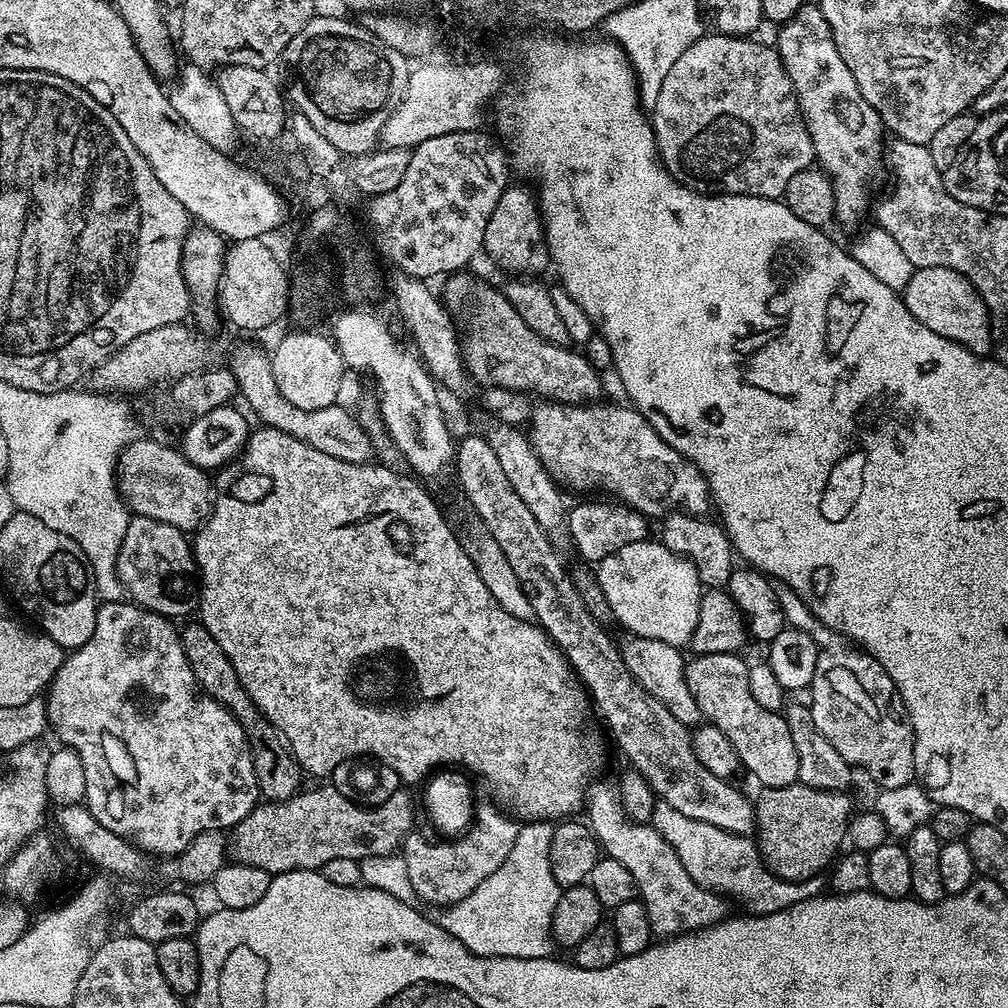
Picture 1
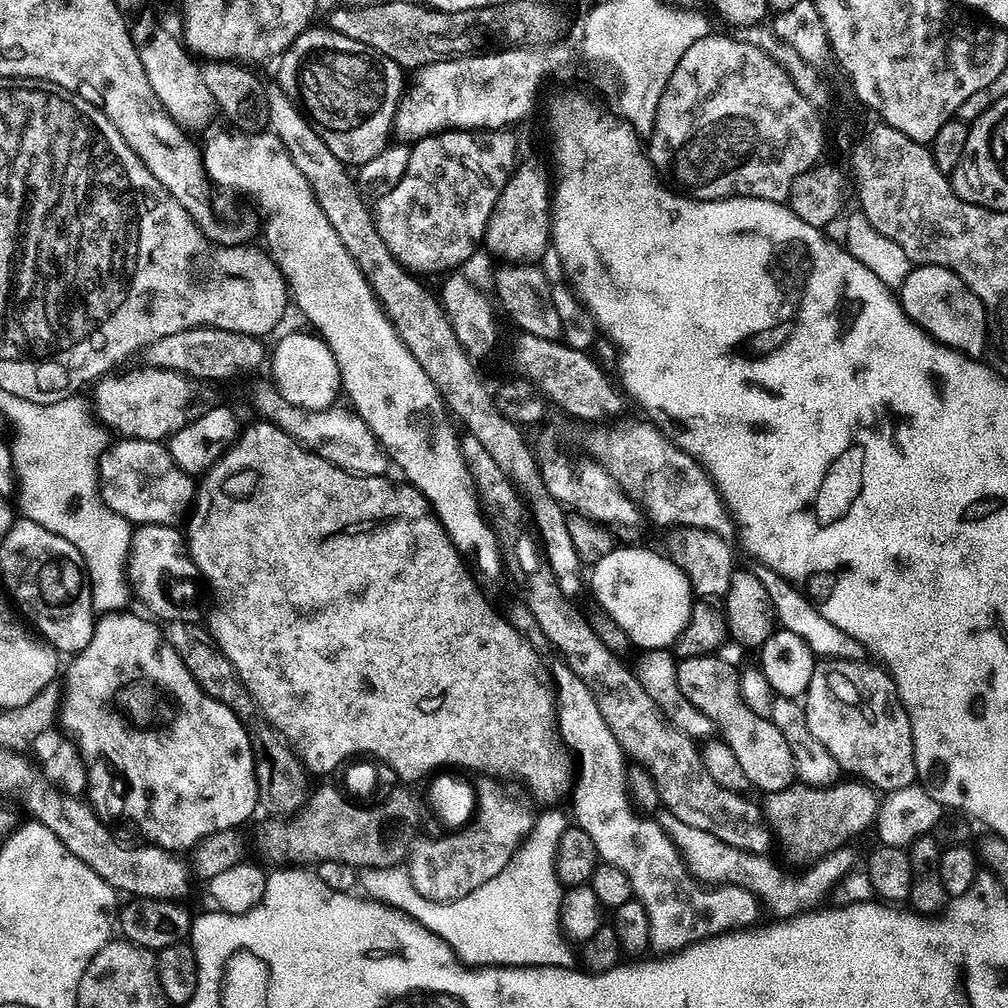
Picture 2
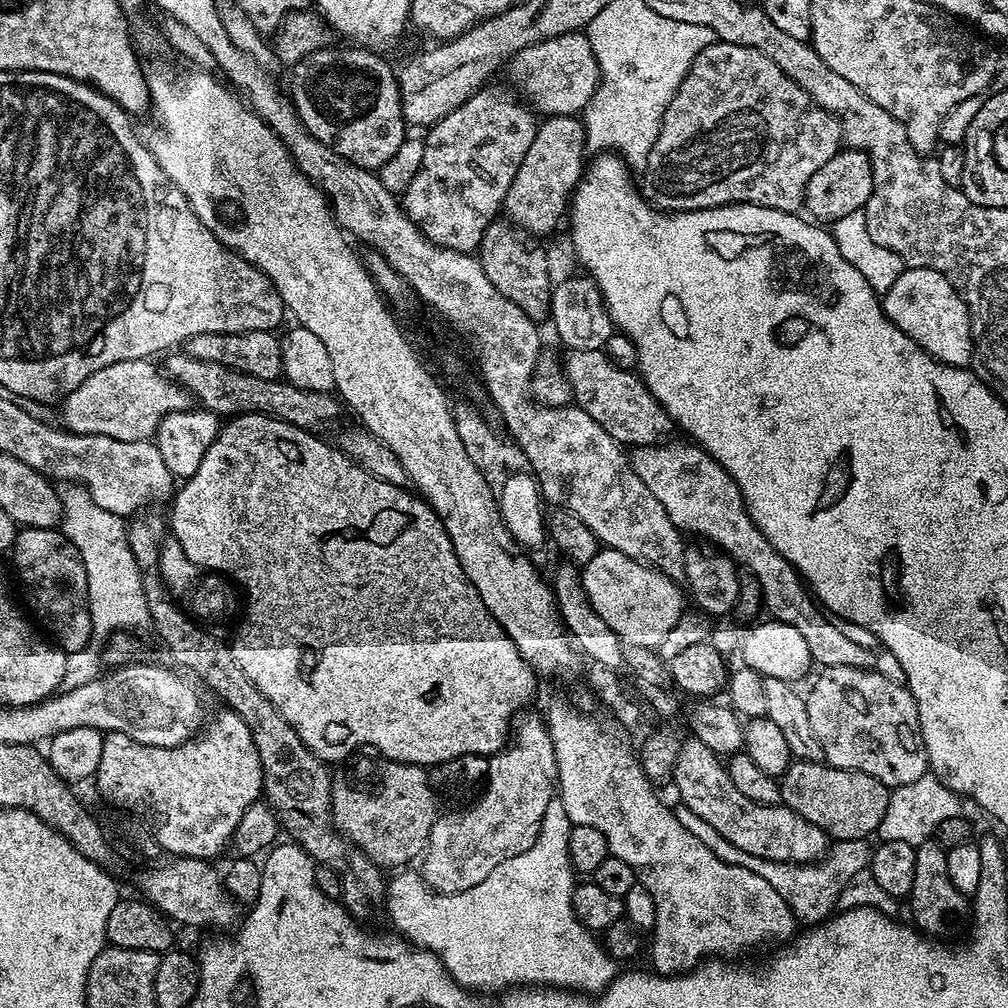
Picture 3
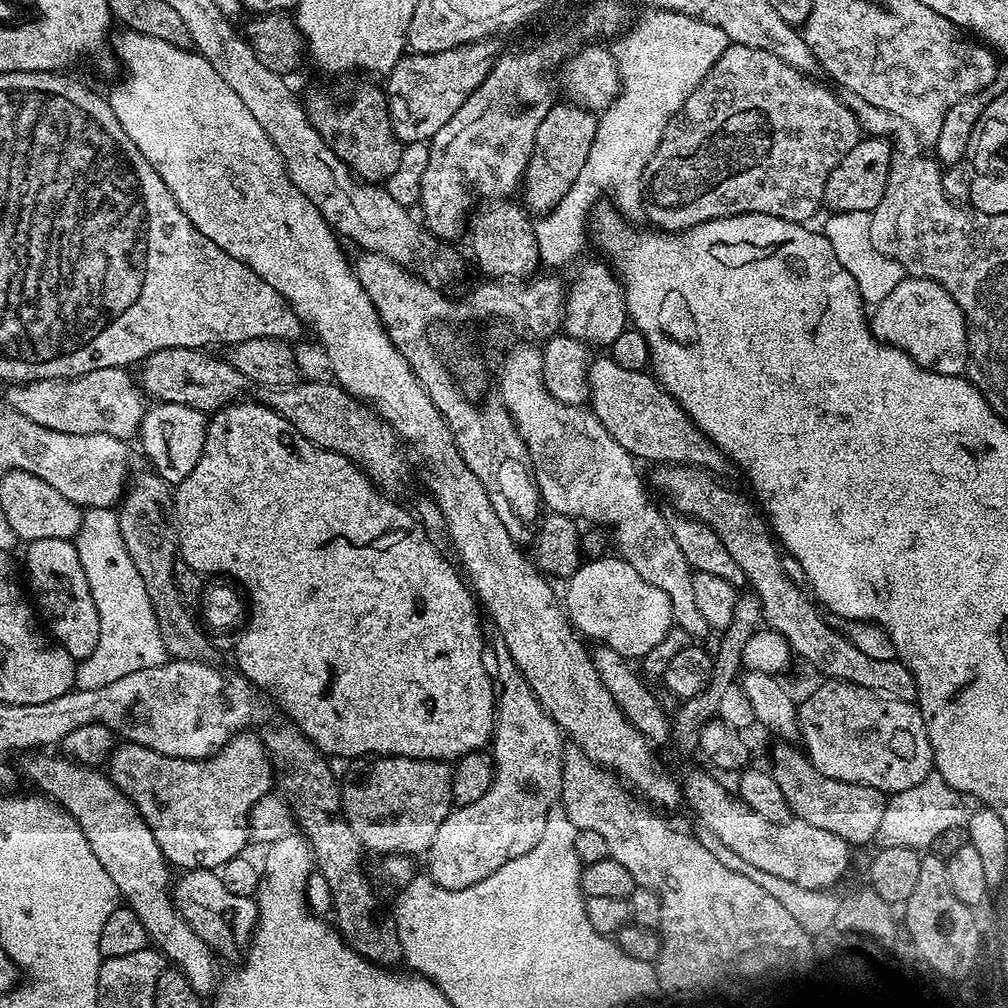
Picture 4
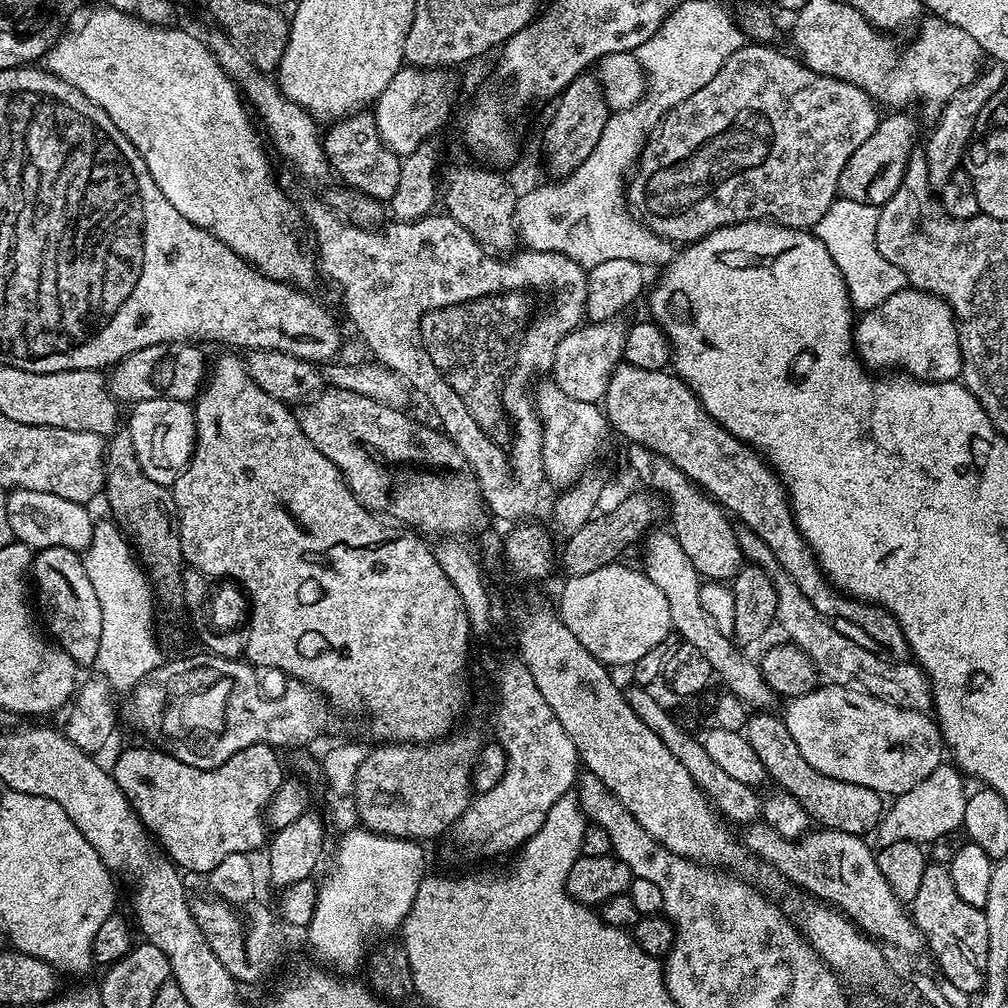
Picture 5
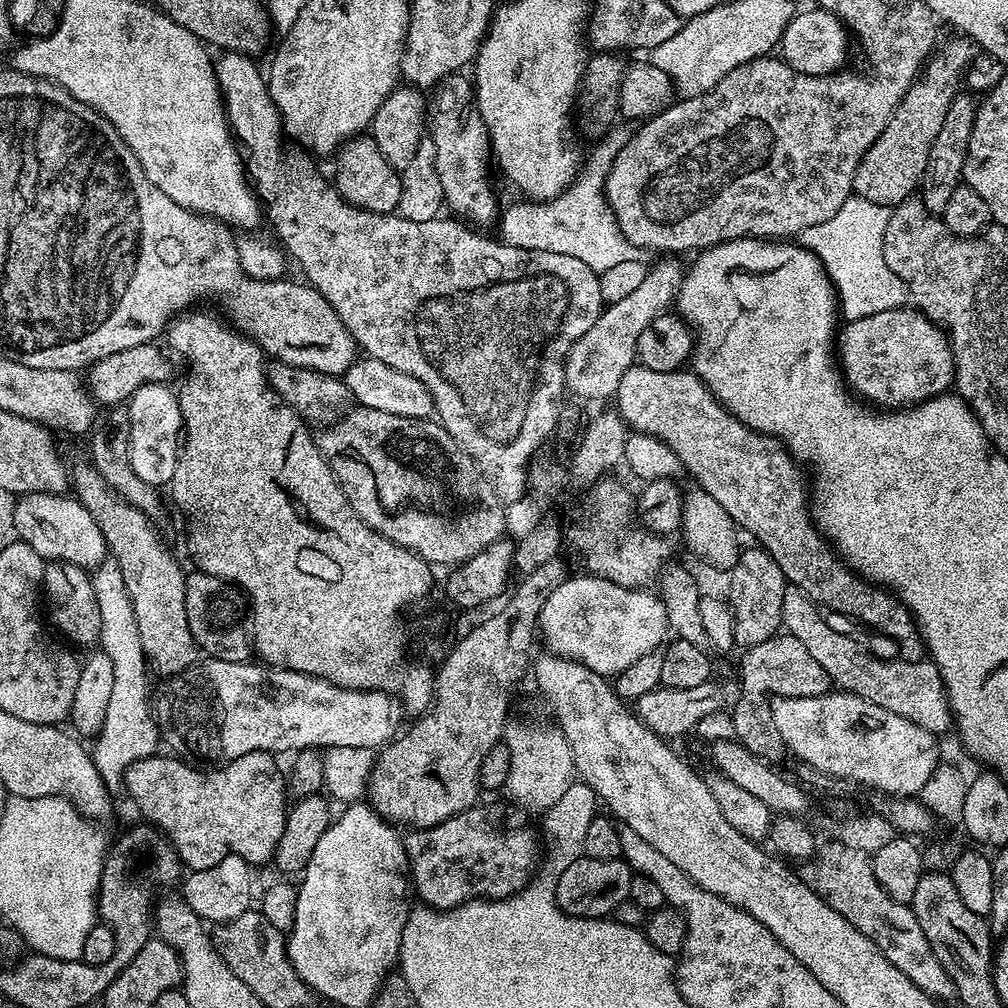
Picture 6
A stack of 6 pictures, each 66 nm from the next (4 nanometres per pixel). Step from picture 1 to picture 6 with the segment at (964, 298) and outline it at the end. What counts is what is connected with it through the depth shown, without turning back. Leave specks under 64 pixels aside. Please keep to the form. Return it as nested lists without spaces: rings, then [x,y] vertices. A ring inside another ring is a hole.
[[[912,306],[847,321],[838,332],[838,367],[845,385],[861,401],[880,410],[899,410],[943,396],[956,379],[944,329]]]

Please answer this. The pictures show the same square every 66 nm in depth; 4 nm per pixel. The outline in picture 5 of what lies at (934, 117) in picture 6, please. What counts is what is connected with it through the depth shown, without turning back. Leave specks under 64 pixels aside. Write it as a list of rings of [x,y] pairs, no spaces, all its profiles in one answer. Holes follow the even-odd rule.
[[[896,110],[888,115],[881,119],[876,132],[870,134],[870,138],[866,138],[858,150],[854,150],[850,162],[842,170],[839,195],[843,199],[879,206],[890,202],[898,186],[902,186],[908,159],[914,155],[915,148],[912,147],[916,144],[916,120],[904,110]]]

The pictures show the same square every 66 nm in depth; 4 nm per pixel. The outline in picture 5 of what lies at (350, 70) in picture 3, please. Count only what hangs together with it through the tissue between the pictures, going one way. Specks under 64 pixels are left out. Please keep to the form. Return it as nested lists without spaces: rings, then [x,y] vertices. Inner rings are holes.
[[[368,110],[353,112],[352,115],[335,121],[329,128],[332,129],[329,132],[325,131],[322,139],[324,141],[324,153],[328,156],[329,165],[334,169],[335,175],[337,172],[344,179],[341,181],[356,192],[361,192],[381,202],[391,201],[394,190],[398,190],[401,157],[394,155],[382,142],[375,115]]]

